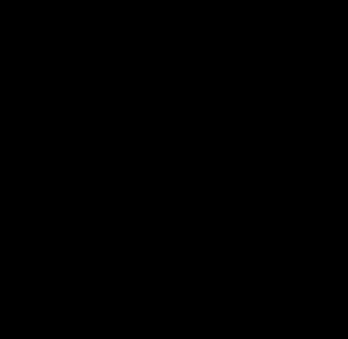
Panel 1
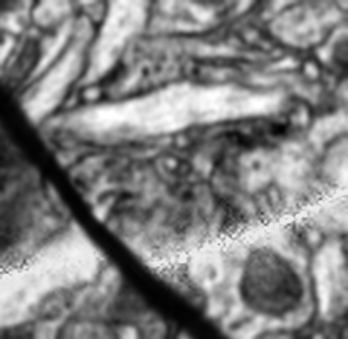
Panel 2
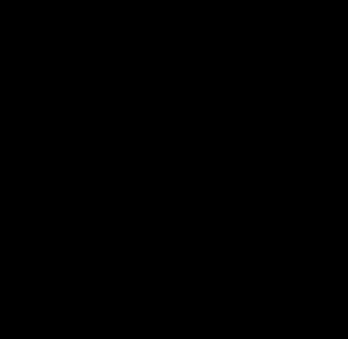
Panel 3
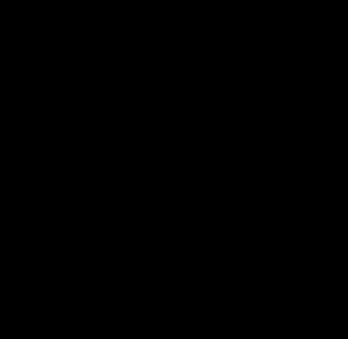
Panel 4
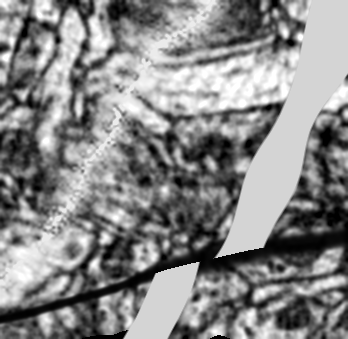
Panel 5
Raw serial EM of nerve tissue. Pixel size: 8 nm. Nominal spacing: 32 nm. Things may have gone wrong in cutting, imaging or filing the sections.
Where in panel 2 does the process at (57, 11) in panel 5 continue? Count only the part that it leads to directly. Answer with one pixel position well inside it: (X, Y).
(54, 6)

